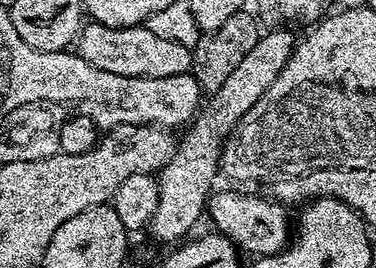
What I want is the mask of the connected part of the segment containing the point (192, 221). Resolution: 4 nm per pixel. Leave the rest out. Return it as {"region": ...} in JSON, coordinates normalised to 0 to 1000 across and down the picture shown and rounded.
{"region":[[[737,97],[715,112],[707,134],[705,123],[686,131],[678,172],[668,172],[646,231],[625,246],[604,306],[593,306],[593,321],[582,321],[582,336],[564,343],[543,377],[540,399],[489,481],[492,511],[468,526],[460,586],[418,657],[423,769],[412,769],[412,799],[391,854],[410,899],[431,914],[489,899],[505,877],[500,866],[521,843],[524,817],[548,802],[556,735],[572,713],[566,683],[582,660],[588,549],[646,425],[657,425],[657,410],[668,410],[668,396],[678,396],[678,381],[689,381],[689,366],[721,336],[731,291],[753,276],[753,246],[763,246],[785,175],[785,134],[769,119],[777,116],[766,101]]]}

